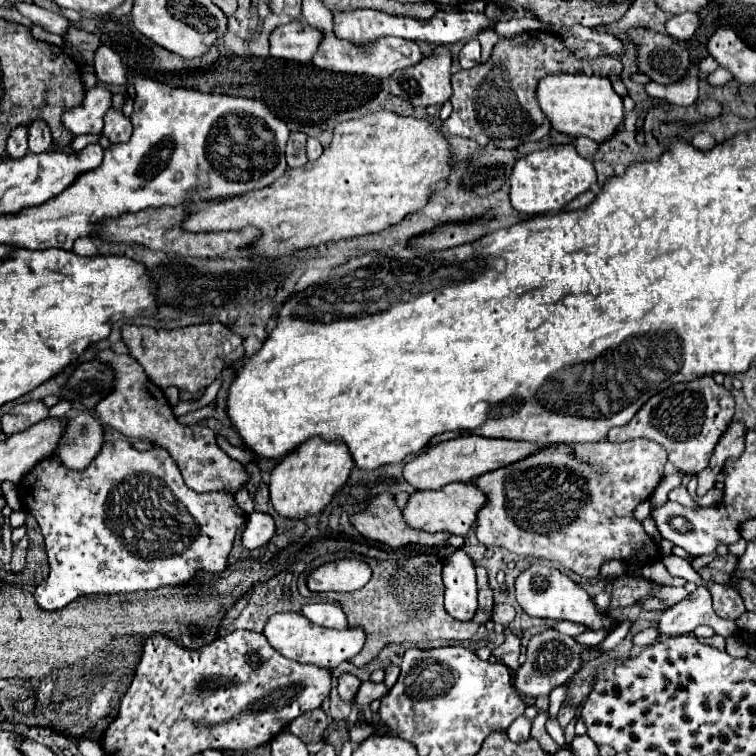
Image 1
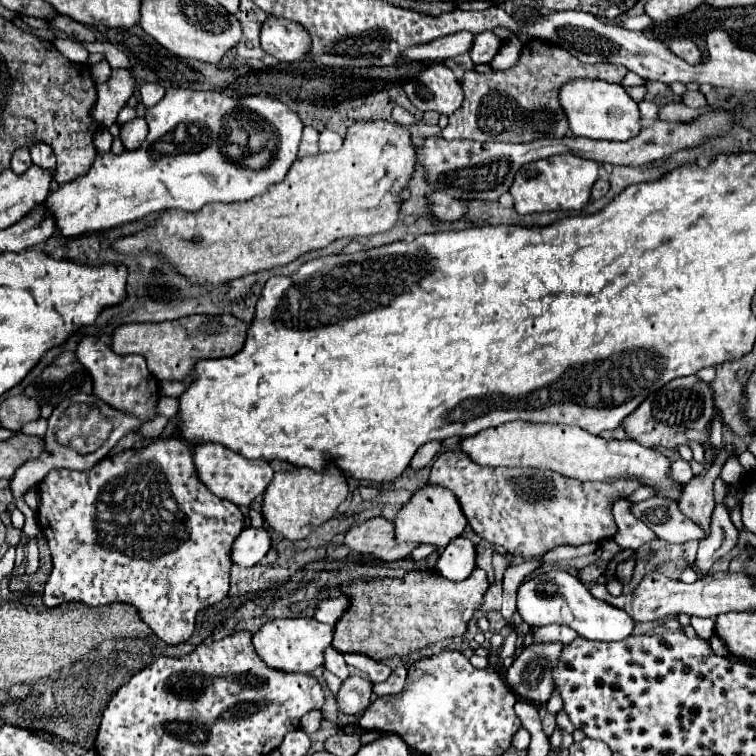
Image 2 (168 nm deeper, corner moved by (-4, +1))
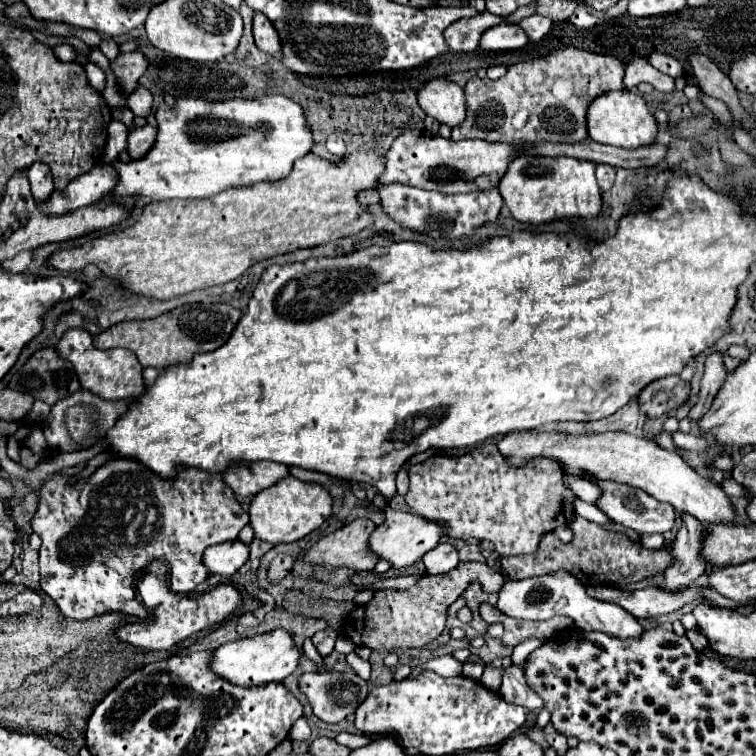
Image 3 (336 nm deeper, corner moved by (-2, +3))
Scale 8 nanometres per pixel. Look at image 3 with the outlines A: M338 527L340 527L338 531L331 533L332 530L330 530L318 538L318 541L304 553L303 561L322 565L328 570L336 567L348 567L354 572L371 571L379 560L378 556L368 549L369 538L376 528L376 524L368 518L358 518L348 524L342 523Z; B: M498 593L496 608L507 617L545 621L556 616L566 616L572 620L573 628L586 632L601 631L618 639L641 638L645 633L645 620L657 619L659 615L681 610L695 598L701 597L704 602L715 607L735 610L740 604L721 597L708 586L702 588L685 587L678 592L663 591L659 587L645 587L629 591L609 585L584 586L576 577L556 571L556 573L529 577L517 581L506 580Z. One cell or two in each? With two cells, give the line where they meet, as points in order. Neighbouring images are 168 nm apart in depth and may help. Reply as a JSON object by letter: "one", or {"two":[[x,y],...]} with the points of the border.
{"A":"one","B":{"two":[[585,586],[584,590],[589,596],[597,600],[619,605],[642,622]]}}

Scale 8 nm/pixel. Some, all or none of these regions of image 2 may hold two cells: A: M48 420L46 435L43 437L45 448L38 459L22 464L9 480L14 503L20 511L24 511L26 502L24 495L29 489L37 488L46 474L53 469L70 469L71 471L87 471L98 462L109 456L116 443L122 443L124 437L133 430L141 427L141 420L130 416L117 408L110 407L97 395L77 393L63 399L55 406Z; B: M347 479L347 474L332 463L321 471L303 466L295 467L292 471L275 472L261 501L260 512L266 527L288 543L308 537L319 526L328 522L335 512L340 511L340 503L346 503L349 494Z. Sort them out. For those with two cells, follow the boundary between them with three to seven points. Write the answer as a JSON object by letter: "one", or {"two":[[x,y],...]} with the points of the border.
{"A":"one","B":"one"}

